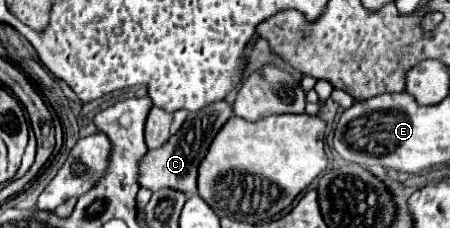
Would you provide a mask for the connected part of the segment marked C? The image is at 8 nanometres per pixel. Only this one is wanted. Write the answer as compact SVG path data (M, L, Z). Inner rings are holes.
M225 101L211 103L203 107L203 111L189 113L183 127L179 129L177 135L173 135L163 147L147 151L141 161L139 161L139 187L145 187L149 191L159 191L159 189L175 189L185 195L195 195L197 193L197 167L203 161L211 141L219 133L219 129L225 125L225 121L233 115L231 105Z

